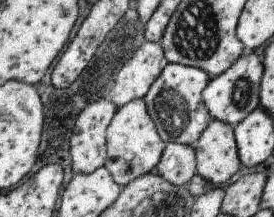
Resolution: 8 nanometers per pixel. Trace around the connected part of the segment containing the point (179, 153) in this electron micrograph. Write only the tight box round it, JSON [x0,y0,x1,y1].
[155,142,197,185]

